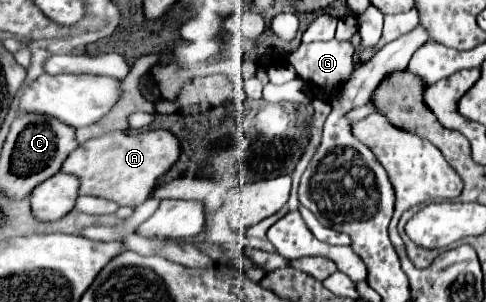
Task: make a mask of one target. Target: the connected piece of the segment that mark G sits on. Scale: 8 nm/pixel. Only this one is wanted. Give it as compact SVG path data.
M334 38L327 42L301 43L295 51L286 54L286 62L296 69L297 75L304 81L312 81L318 87L336 87L352 71L352 53L354 47L349 41Z

